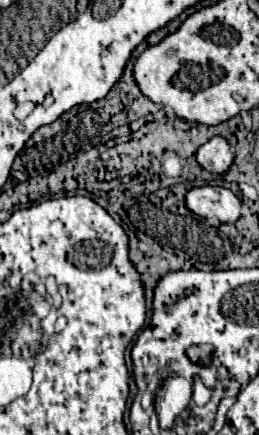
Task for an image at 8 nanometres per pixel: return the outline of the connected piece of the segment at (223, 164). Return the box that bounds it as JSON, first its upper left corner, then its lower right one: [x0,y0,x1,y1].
[196,136,234,174]

